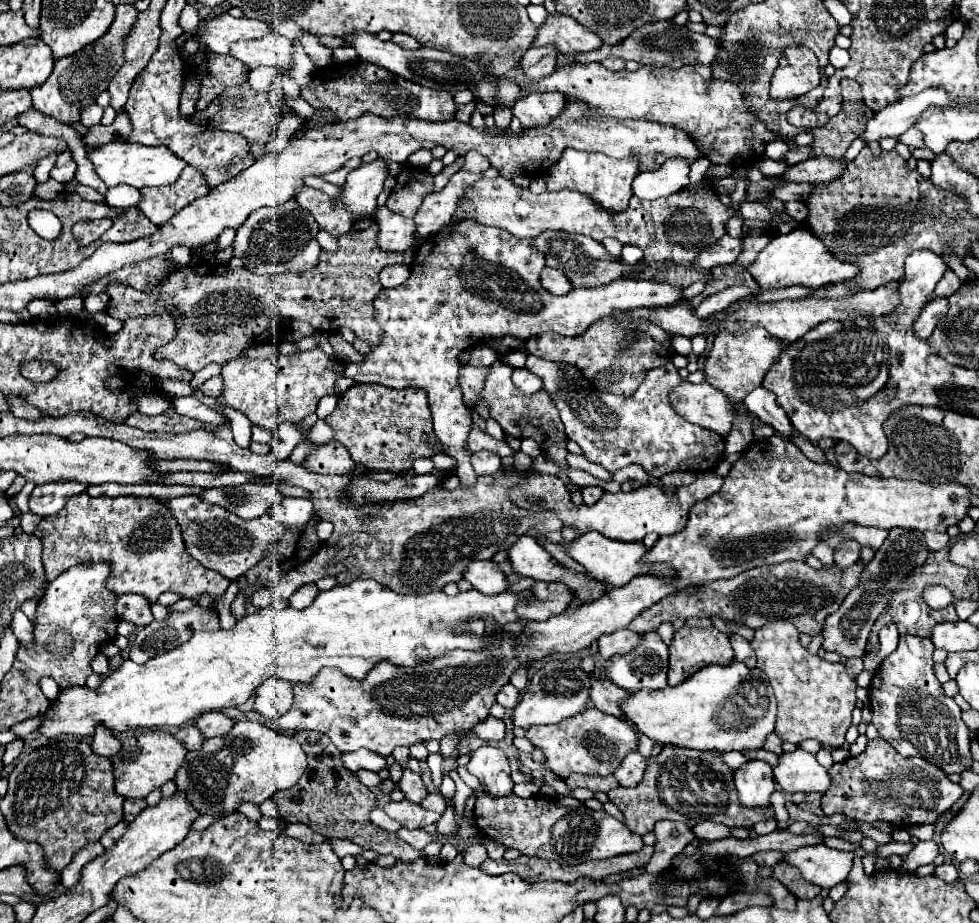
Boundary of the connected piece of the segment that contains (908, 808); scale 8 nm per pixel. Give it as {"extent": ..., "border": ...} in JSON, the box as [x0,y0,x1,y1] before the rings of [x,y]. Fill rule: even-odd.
{"extent":[821,740,963,828],"border":[[[873,740],[867,750],[829,770],[831,786],[821,798],[821,808],[827,816],[839,812],[865,822],[889,822],[895,828],[915,824],[935,824],[963,794],[959,784],[953,784],[947,774],[935,768],[925,758],[903,758],[889,742]],[[859,816],[891,816],[891,818],[859,818]]]}

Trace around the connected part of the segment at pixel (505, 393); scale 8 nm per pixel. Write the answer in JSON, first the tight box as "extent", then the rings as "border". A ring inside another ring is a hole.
{"extent":[479,360,567,464],"border":[[[497,360],[493,366],[487,368],[487,380],[485,380],[485,388],[479,394],[479,400],[481,402],[485,400],[489,404],[489,416],[501,424],[505,434],[511,434],[517,438],[533,438],[537,440],[537,444],[547,456],[551,456],[559,464],[565,464],[567,436],[565,436],[565,430],[561,430],[561,420],[559,420],[555,403],[545,390],[541,389],[527,398],[517,394],[511,382],[511,368],[505,362]]]}

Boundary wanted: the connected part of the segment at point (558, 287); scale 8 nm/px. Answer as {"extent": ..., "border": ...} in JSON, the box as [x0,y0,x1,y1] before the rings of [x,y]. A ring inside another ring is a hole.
{"extent":[541,266,571,296],"border":[[[545,266],[541,272],[541,284],[551,294],[559,294],[559,296],[567,294],[571,290],[571,282],[565,278],[565,274],[561,274],[561,270],[553,270],[549,266]]]}

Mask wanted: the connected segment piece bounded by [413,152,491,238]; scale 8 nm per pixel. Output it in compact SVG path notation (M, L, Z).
M477 152L465 154L465 166L451 177L445 188L437 194L435 192L429 194L423 200L421 208L413 218L417 224L417 232L423 238L429 238L437 234L437 230L447 226L453 218L453 212L457 210L457 204L465 196L465 190L473 186L473 182L477 182L483 176L479 172L485 172L489 166L491 164L483 154Z

